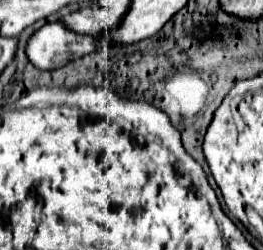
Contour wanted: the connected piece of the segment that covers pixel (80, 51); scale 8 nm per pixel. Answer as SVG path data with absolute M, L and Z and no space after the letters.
M57 21L45 23L41 29L37 29L27 41L25 53L29 63L37 69L57 69L69 61L89 55L91 51L97 51L97 45L97 37L73 33Z

